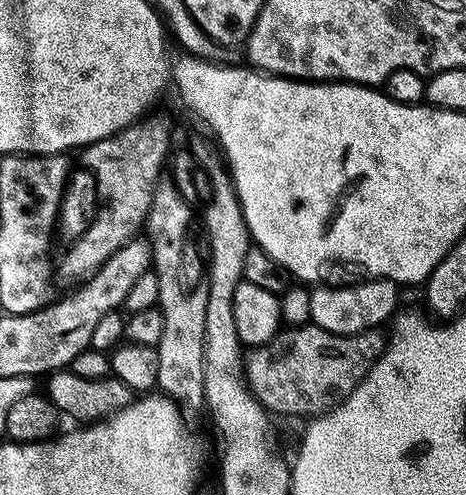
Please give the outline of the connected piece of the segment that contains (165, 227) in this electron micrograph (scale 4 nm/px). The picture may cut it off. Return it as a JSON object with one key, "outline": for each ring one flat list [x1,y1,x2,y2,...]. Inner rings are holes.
{"outline":[[161,181,153,191,153,200,143,224,151,252,151,270,157,275,159,285,157,307,163,317,163,333,155,348,159,363,156,386,160,394,169,396,182,408,201,407,205,402,204,323,201,321,201,311,197,312,196,308,185,303,179,280,184,239,191,231,189,211,190,203,180,196,172,182]]}

